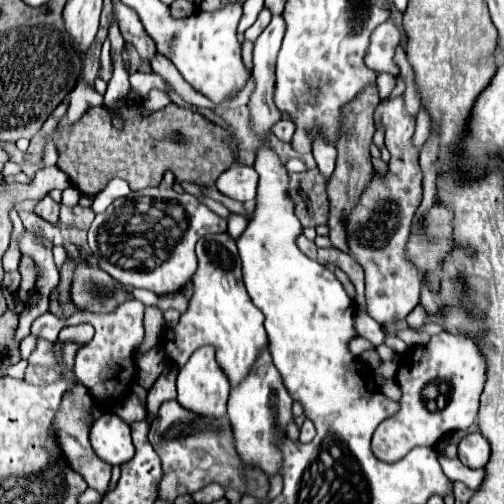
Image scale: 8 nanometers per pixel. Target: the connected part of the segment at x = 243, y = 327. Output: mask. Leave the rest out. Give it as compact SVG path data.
M228 232L206 234L196 244L198 270L192 276L192 298L188 310L180 316L178 326L168 328L164 350L168 358L182 368L186 360L204 344L216 348L216 358L230 384L236 386L250 372L258 352L268 346L264 330L264 314L252 304L242 282L242 266L236 244Z

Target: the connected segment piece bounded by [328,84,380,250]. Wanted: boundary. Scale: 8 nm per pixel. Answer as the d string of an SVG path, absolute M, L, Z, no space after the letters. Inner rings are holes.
M376 84L368 86L368 90L364 90L364 94L360 94L360 98L356 98L356 102L352 102L350 106L344 108L344 120L346 120L346 130L340 136L336 148L338 148L338 160L336 160L336 170L328 182L328 196L330 196L330 240L336 248L346 250L346 230L344 230L344 214L358 202L358 196L364 188L364 184L368 184L368 180L372 178L372 162L370 162L370 142L374 136L374 122L372 122L372 114L374 108L380 104L378 98L378 90Z

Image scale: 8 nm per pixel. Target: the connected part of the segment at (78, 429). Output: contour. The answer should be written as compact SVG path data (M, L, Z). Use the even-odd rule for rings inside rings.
M76 382L76 384L72 386L72 390L64 394L62 404L60 404L60 410L56 412L56 416L54 416L54 420L52 420L52 426L56 426L54 438L56 438L56 442L58 442L58 448L62 450L68 466L70 466L74 472L78 472L78 474L86 480L86 484L88 484L90 488L98 490L100 494L106 494L112 466L108 466L104 460L100 460L100 458L94 454L94 450L92 450L92 446L90 446L90 442L88 442L88 432L90 432L90 424L92 424L92 414L90 414L90 408L92 408L92 406L94 406L92 396L88 394L88 390L84 390L84 386L82 386L80 382Z

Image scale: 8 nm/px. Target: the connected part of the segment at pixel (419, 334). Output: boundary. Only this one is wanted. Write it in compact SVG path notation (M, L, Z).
M406 329L398 331L398 337L403 340L409 348L423 346L430 340L430 335L423 331Z

